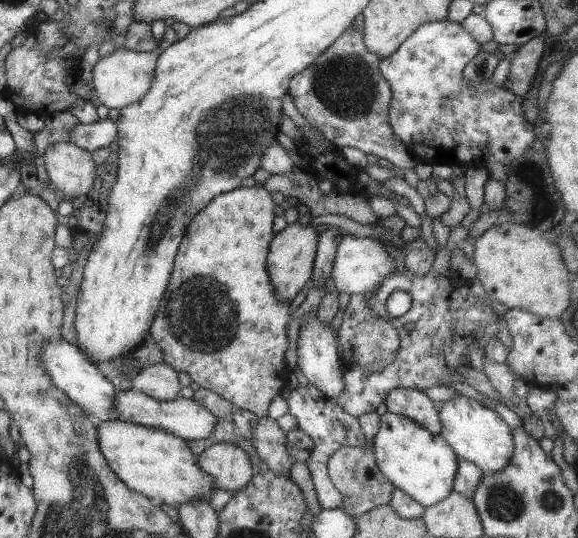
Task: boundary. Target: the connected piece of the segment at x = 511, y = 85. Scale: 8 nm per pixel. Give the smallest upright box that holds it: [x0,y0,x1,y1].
[503,36,544,97]

